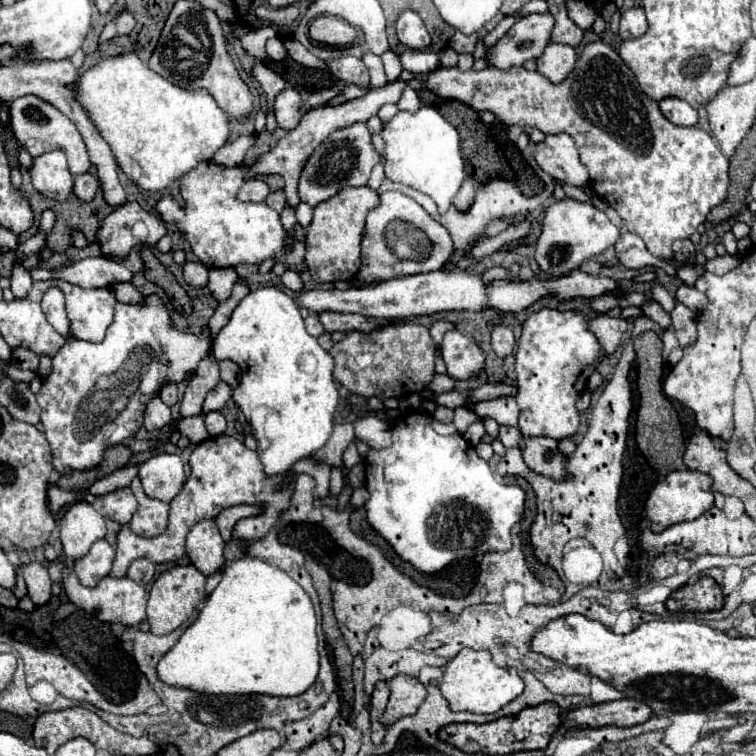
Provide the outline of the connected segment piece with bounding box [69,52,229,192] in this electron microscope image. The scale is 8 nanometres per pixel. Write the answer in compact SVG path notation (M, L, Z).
M135 52L99 58L99 62L87 68L81 74L81 80L73 82L69 90L93 120L103 140L111 146L111 152L125 176L149 192L165 190L173 180L193 170L201 160L211 160L211 156L229 138L229 120L225 118L225 112L213 102L213 96L207 90L195 92L171 84L149 66L145 66Z

